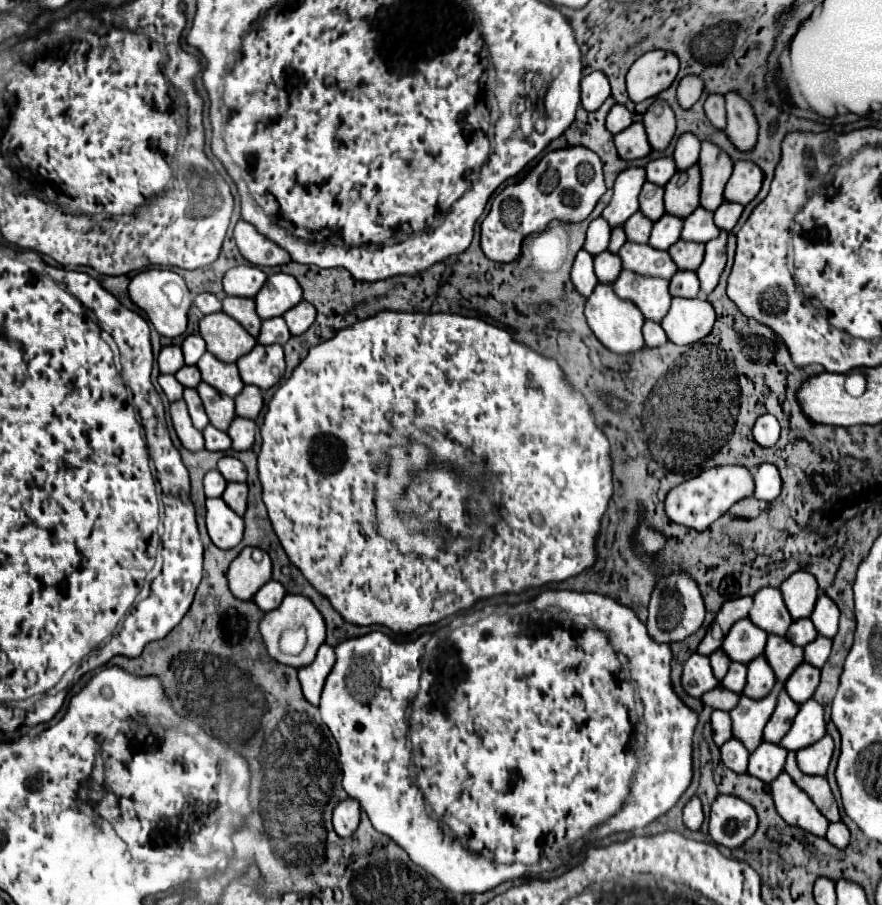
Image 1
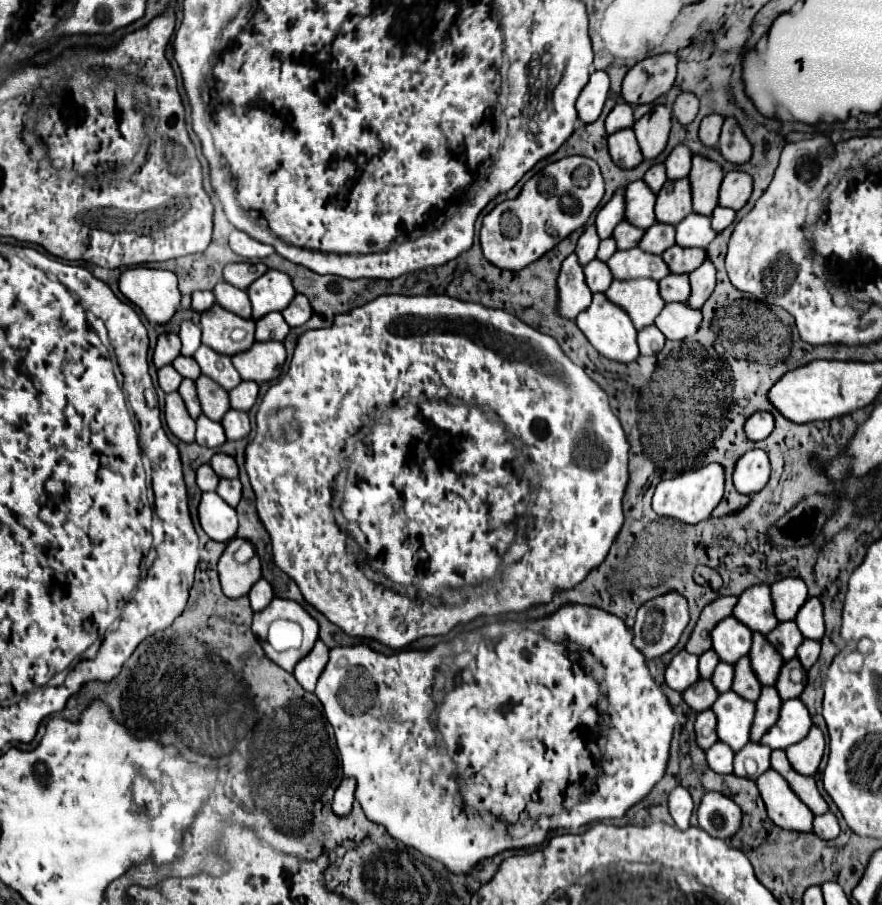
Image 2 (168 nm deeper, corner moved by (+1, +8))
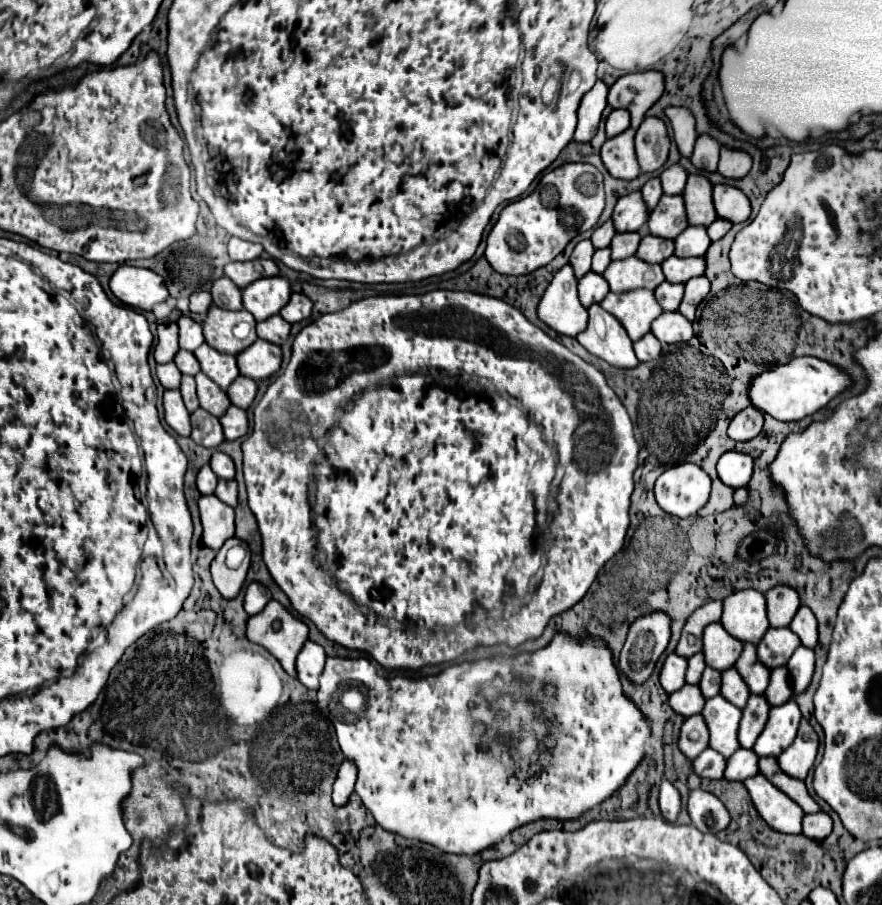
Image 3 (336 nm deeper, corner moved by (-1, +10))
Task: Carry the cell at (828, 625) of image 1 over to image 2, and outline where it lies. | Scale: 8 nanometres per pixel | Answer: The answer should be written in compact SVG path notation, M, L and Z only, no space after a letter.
M809 598L795 618L801 634L805 638L819 640L825 634L825 620L823 620L823 606L819 598Z

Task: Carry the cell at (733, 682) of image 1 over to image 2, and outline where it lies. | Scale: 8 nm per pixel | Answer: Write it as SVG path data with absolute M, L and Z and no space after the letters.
M719 662L719 666L713 672L713 684L717 686L719 692L727 692L733 686L733 664L727 662Z

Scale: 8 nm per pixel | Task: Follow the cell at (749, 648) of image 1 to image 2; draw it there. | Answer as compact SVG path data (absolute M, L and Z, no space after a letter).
M731 616L715 626L711 638L713 638L713 650L719 654L719 658L731 664L735 664L741 656L749 654L753 644L753 632Z

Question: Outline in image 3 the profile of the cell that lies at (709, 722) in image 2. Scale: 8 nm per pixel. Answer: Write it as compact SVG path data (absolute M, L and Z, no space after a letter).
M695 714L695 716L685 718L685 722L679 730L679 742L677 742L679 750L689 760L693 760L695 756L699 756L707 748L707 742L709 742L709 732L703 722L703 716Z

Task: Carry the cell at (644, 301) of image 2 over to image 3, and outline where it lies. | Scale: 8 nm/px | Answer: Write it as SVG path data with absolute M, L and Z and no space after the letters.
M637 290L625 294L609 292L599 306L621 322L633 342L643 338L649 332L651 322L663 312L651 290Z

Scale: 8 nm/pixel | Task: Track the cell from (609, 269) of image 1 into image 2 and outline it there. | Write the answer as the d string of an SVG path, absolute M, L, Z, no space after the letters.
M599 258L591 260L585 266L585 278L587 278L591 292L605 292L609 288L609 284L613 282L613 274L609 274L609 266L605 262L601 262Z

